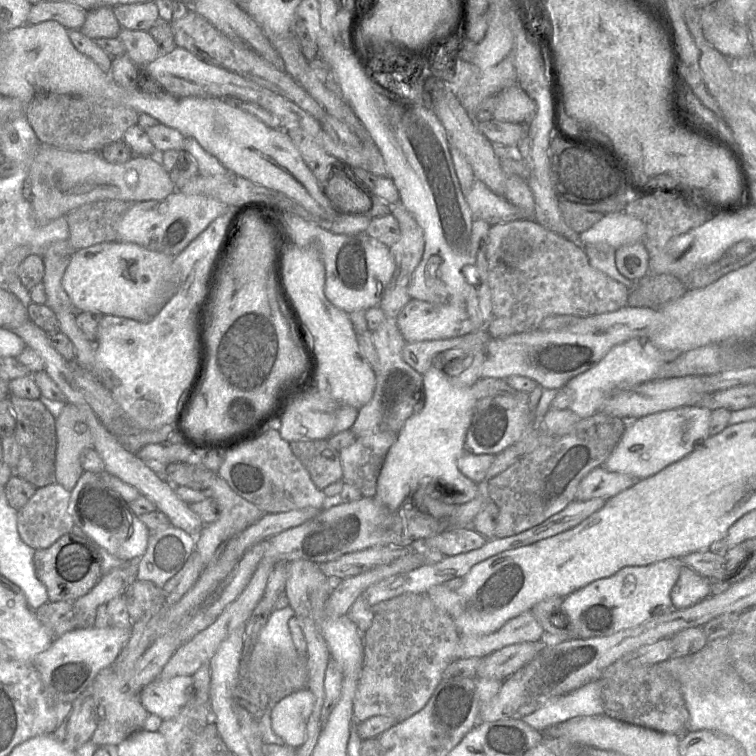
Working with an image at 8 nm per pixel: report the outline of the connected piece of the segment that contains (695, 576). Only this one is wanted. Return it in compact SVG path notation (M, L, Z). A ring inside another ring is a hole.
M682 565L679 577L671 589L673 606L680 610L691 607L711 595L712 584L709 579Z

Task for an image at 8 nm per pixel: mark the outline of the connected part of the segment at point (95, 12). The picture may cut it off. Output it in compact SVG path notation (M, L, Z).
M104 5L88 10L86 20L79 30L87 37L95 40L97 38L117 37L121 25L114 14L113 8Z

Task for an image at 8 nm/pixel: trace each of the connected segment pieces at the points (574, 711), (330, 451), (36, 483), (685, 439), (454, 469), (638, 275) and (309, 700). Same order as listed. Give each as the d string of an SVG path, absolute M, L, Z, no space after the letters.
M600 679L551 699L533 713L524 716L522 721L543 732L577 716L595 715L604 715Z
M328 439L295 441L289 445L319 490L342 479L339 451L329 444Z
M11 395L10 401L16 421L14 436L19 447L19 461L14 474L35 488L56 483L56 418L39 399L24 399Z
M698 404L649 414L627 426L604 466L611 472L630 474L643 479L682 459L704 442L709 435L711 410Z
M432 365L423 375L423 405L405 422L396 436L395 442L390 447L377 480L377 489L374 499L390 511L396 511L407 500L411 490L423 478L436 480L447 498L449 493L457 498L453 504L463 505L479 492L479 483L466 477L458 469L457 461L465 453L464 441L470 426L477 399L471 387L458 387L450 383L446 374L437 366Z
M642 242L623 245L615 250L615 264L620 274L638 281L648 273L649 254Z
M303 688L285 696L273 708L272 729L284 744L297 749L304 743L314 702L314 694Z

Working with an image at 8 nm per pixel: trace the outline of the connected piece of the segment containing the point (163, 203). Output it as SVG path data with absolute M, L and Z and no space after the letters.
M175 191L163 200L132 203L118 225L117 240L141 245L149 250L176 256L229 206L211 196Z

